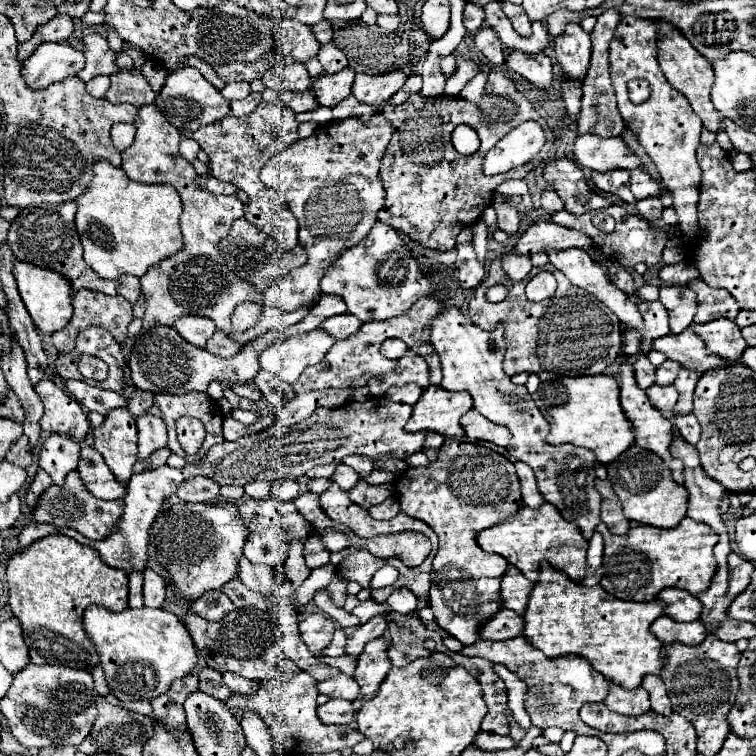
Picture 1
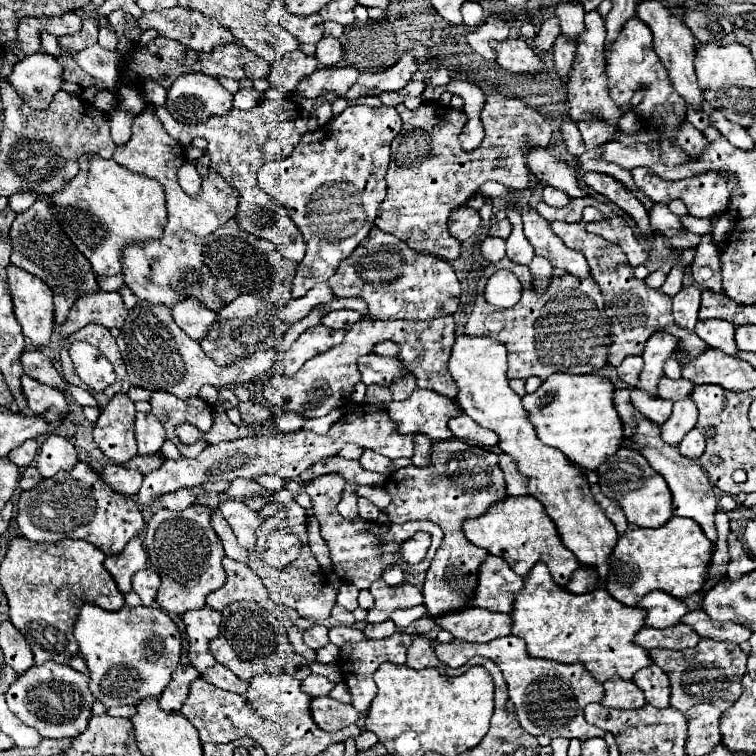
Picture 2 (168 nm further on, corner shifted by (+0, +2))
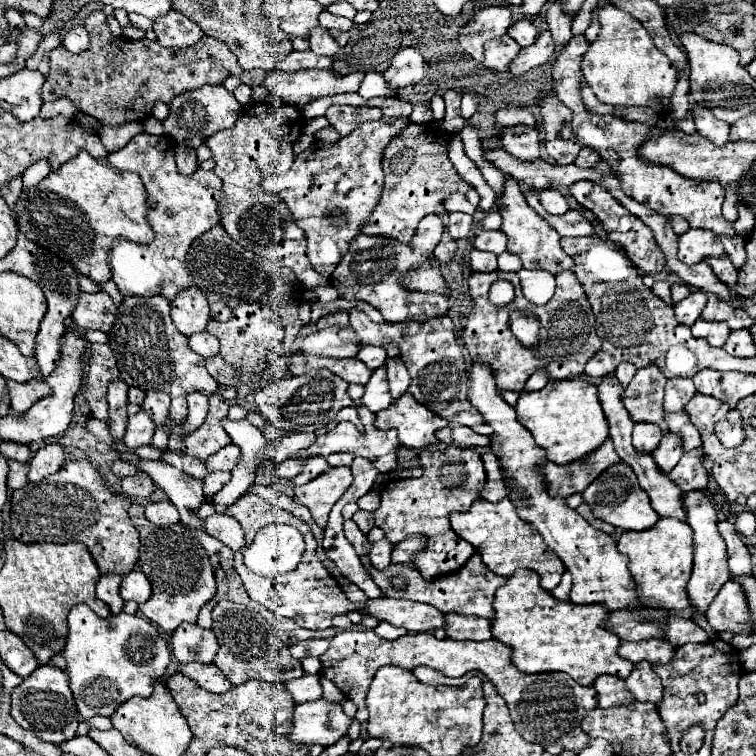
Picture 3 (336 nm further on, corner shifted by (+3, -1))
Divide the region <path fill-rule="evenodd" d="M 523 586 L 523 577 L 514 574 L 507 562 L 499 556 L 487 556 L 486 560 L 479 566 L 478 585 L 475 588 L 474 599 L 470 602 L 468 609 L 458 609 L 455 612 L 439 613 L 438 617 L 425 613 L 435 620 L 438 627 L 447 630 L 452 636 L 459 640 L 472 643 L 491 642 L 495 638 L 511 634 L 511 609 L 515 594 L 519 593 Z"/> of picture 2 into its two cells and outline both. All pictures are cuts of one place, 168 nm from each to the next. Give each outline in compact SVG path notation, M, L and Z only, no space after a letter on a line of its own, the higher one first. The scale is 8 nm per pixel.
M487 556L479 566L478 585L470 607L484 608L504 614L511 613L515 594L523 586L523 577L514 574L499 556Z
M468 607L455 612L439 613L438 617L428 612L425 616L433 618L438 627L453 634L459 641L484 643L511 634L510 613Z

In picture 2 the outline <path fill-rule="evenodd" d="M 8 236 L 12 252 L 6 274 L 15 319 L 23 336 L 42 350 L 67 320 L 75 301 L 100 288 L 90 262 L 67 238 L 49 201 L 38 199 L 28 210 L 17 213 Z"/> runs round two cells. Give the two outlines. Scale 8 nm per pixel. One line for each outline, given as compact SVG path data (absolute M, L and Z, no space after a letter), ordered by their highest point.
M38 199L28 210L17 213L8 236L12 244L10 265L23 268L29 274L37 276L53 292L56 331L58 326L67 320L77 299L100 289L90 262L75 248L70 238L67 238L49 201Z
M15 265L6 267L9 293L13 302L13 312L15 319L19 322L23 336L29 339L36 349L44 349L49 344L52 335L56 333L54 329L54 297L43 280L33 276Z

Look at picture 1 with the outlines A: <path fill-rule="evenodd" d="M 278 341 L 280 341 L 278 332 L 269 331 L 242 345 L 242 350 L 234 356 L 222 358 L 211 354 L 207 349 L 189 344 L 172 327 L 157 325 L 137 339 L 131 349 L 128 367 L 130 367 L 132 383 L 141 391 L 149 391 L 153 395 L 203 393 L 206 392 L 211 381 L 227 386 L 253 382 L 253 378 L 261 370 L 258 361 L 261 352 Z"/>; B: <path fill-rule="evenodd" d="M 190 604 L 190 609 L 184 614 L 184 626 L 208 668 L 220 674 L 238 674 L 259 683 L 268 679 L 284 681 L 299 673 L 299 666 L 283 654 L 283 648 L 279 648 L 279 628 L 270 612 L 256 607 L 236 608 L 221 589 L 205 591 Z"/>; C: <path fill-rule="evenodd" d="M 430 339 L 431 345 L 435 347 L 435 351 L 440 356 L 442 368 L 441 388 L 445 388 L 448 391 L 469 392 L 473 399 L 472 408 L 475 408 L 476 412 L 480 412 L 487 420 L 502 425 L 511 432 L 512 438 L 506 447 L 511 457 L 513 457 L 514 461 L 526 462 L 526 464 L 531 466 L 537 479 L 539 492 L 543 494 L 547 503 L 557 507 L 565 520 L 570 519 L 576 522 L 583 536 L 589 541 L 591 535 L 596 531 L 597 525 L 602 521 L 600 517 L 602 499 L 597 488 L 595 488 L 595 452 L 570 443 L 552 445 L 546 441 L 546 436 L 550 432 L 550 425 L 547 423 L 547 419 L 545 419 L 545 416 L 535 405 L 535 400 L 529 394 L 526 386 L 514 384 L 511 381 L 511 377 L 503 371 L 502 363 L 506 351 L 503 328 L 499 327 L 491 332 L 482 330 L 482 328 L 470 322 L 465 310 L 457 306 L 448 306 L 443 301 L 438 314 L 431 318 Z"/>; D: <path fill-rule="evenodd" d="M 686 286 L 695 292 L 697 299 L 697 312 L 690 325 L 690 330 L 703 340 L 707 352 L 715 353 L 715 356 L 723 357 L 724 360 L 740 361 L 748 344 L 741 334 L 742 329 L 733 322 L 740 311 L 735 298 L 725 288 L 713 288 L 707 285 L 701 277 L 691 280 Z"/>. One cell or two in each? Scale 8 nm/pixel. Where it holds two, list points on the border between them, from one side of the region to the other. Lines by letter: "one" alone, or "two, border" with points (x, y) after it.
A: one
B: two, border (190, 608), (195, 614), (210, 620), (221, 619), (229, 611), (236, 608)
C: one
D: two, border (732, 320), (722, 317), (706, 322), (694, 322)

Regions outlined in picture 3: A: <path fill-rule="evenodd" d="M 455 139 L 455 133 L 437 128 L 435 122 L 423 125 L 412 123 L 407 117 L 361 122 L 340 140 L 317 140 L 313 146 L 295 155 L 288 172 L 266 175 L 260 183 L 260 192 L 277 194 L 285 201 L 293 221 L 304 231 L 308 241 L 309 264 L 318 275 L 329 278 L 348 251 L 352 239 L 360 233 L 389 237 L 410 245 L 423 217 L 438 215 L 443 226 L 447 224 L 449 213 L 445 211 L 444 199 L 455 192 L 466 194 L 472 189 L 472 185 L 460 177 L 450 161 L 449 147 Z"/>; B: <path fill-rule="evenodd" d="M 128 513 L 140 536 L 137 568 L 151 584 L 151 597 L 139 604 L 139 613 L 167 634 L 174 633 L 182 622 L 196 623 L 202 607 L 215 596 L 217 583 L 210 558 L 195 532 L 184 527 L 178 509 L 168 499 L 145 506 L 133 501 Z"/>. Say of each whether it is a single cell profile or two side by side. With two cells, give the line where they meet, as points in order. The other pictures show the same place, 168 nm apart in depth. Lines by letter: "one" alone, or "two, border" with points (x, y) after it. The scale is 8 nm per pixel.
A: two, border (411, 122), (383, 152), (381, 194), (361, 225), (361, 232)
B: two, border (145, 506), (145, 516), (156, 524), (167, 525), (179, 522)

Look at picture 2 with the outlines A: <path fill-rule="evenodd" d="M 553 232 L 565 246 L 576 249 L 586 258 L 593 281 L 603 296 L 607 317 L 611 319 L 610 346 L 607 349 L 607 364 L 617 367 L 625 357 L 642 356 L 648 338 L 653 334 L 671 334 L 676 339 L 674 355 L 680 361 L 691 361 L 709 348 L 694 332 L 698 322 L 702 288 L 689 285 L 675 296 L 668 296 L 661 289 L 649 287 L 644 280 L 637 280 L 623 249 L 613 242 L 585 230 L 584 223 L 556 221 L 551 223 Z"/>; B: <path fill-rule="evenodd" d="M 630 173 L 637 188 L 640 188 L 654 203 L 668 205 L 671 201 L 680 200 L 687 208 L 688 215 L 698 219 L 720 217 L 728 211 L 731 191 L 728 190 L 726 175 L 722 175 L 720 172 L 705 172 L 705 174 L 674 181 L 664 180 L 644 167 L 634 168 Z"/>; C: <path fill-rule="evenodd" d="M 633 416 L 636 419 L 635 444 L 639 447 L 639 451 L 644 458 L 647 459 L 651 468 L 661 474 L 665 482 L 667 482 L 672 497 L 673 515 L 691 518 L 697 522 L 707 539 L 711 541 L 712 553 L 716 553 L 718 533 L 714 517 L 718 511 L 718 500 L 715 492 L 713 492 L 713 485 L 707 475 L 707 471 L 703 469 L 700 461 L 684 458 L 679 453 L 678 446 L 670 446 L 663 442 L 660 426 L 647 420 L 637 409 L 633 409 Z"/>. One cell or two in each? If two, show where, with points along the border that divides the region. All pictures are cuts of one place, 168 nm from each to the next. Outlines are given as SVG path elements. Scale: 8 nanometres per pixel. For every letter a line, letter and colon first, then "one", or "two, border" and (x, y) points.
A: two, border (672, 297), (672, 318), (681, 327), (693, 331)
B: one
C: one

